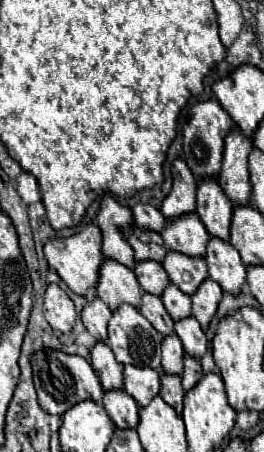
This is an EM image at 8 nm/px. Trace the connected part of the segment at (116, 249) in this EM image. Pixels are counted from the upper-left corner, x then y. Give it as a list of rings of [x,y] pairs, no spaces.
[[[106,194],[100,202],[98,228],[102,230],[102,252],[108,260],[116,260],[126,268],[134,268],[136,260],[132,256],[132,246],[128,244],[128,232],[134,228],[132,210],[118,204],[114,196]]]

